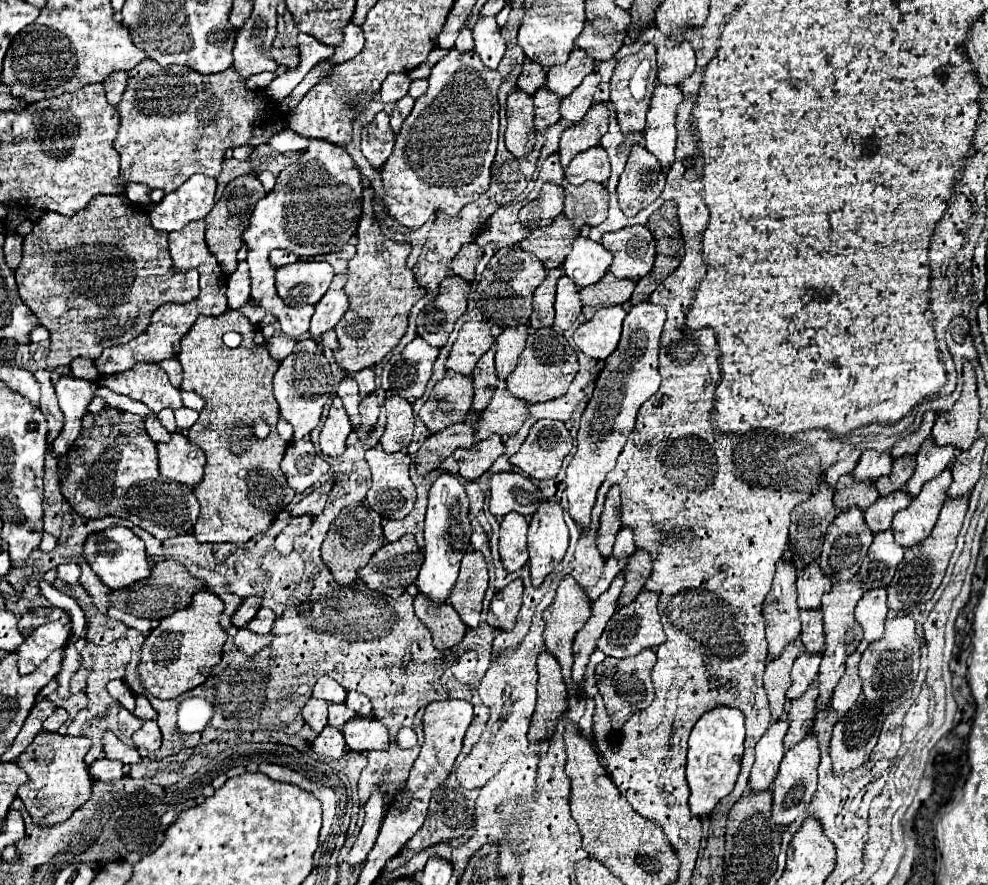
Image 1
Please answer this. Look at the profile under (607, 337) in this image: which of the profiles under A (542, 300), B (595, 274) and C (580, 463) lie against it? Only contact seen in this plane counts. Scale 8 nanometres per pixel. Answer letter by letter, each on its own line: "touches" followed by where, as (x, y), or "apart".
A: apart
B: apart
C: touches (619, 339)

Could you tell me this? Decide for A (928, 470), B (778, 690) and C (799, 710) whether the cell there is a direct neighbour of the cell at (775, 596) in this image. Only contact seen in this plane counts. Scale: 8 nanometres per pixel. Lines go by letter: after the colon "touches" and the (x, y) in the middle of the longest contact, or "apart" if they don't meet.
A: apart
B: touches (783, 648)
C: apart

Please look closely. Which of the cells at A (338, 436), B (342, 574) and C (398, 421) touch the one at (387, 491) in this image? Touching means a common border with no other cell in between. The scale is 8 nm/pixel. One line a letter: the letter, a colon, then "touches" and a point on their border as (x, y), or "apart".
A: apart
B: touches (373, 509)
C: touches (390, 452)

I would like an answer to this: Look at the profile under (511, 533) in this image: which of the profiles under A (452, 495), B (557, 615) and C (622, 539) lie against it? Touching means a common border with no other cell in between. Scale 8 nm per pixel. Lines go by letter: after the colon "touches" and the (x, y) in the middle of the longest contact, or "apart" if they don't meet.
A: apart
B: apart
C: apart

